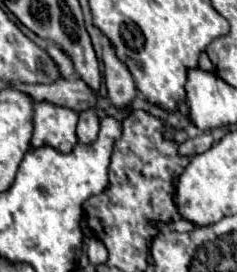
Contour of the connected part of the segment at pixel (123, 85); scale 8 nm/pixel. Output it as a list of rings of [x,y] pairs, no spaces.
[[[102,38],[102,60],[104,60],[104,78],[108,88],[108,98],[114,106],[128,106],[136,96],[136,86],[130,70],[116,58],[112,42]]]

